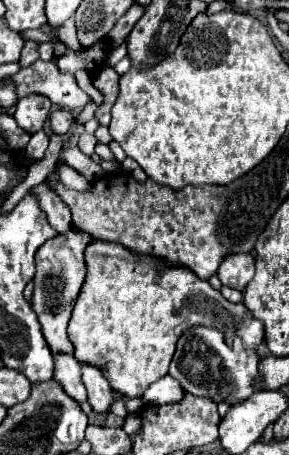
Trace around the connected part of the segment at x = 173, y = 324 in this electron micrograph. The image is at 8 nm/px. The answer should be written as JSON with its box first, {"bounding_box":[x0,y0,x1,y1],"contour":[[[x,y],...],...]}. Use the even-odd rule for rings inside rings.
{"bounding_box":[69,240,263,398],"contour":[[[93,240],[85,248],[85,264],[87,276],[69,322],[69,338],[73,338],[75,344],[75,358],[103,368],[111,388],[129,398],[141,398],[149,384],[167,374],[179,336],[187,328],[195,326],[199,318],[205,320],[207,316],[223,316],[227,322],[221,322],[217,330],[223,332],[227,344],[233,344],[235,338],[241,338],[245,348],[259,348],[263,344],[263,338],[259,338],[259,320],[253,314],[249,316],[243,304],[225,300],[219,290],[201,280],[187,266],[171,266],[169,262],[153,256],[135,256],[129,248],[103,240]]]}

